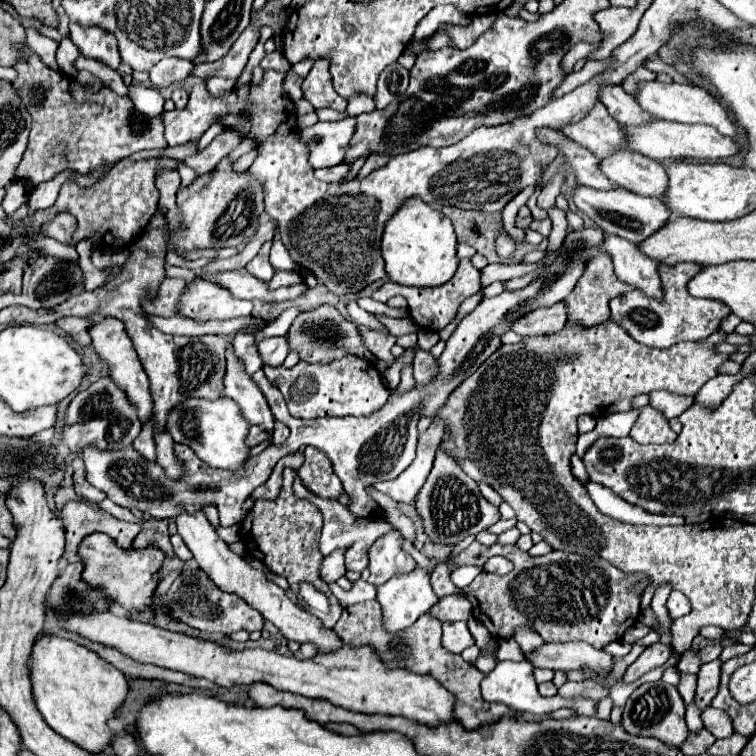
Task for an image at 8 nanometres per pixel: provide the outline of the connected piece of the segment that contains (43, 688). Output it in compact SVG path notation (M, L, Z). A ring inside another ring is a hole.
M55 634L37 636L29 656L29 672L35 706L43 720L63 738L87 748L87 752L105 750L113 738L107 720L115 716L115 710L127 696L127 678L123 672L87 646Z

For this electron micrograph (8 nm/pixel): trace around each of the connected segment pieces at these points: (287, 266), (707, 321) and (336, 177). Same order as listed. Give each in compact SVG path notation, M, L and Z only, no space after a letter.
M275 240L271 246L271 264L275 270L295 270L299 268L299 264L291 258L291 254L287 252L287 248L283 246L281 240Z
M659 264L661 268L661 280L665 284L665 300L657 302L657 300L647 300L647 296L641 296L641 292L627 292L625 296L619 296L619 298L613 298L609 308L611 308L611 320L617 322L621 328L625 328L637 342L649 346L649 348L671 348L679 342L685 342L685 340L705 340L709 338L713 332L719 330L719 324L731 314L729 308L725 308L725 304L717 302L717 300L705 300L705 298L693 298L687 294L687 280L691 276L697 274L697 270L701 268L699 264L675 264L675 266L665 266L665 264Z
M345 164L331 166L331 168L319 168L315 170L315 178L325 180L325 182L339 182L347 174L347 170L349 170L349 166L345 166Z

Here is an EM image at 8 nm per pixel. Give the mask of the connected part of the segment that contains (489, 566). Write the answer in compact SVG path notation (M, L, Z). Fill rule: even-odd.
M494 556L487 560L484 564L483 569L487 572L493 572L493 574L504 575L513 570L512 564L508 563L507 559L501 559L499 556Z

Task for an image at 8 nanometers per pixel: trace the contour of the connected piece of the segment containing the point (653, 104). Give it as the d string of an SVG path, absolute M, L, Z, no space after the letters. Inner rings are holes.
M641 80L637 84L637 92L633 94L633 98L645 112L649 112L659 120L673 120L673 122L685 122L685 124L709 124L709 126L715 126L723 136L729 136L729 138L735 136L735 124L729 120L727 110L703 88L677 84L677 82L663 84L659 80L651 80L651 82Z

